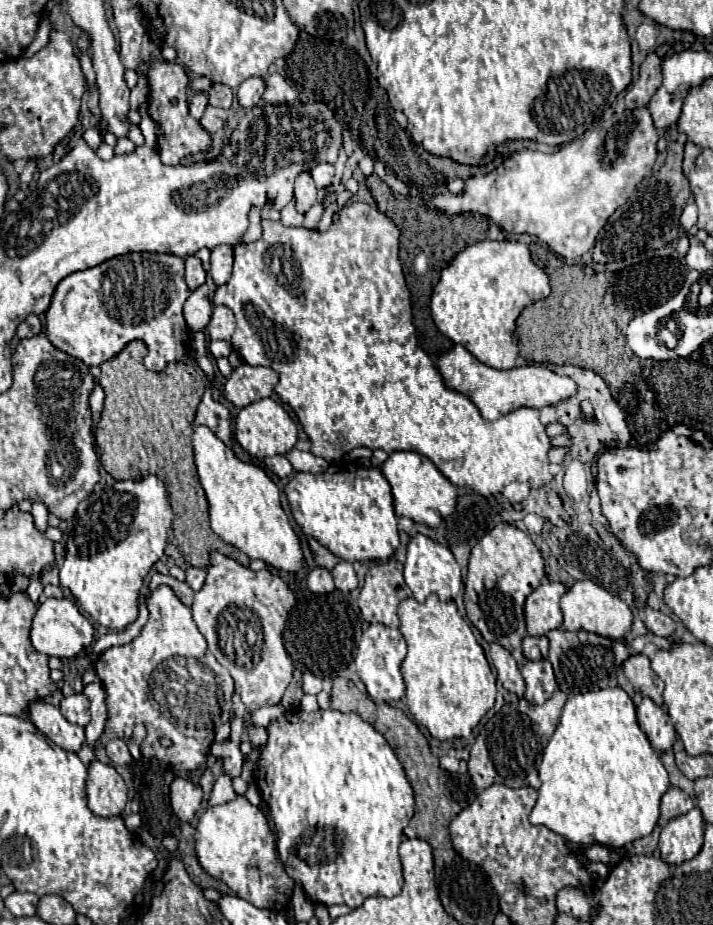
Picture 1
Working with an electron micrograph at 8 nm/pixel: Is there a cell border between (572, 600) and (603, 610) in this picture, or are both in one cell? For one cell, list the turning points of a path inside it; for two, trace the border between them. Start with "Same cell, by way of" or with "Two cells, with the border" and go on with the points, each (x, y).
Same cell, by way of (596, 601)

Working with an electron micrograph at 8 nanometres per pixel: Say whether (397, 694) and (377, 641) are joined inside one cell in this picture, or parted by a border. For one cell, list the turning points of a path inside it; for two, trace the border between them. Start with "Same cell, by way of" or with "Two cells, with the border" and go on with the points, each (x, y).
Same cell, by way of (397, 688), (392, 653)

